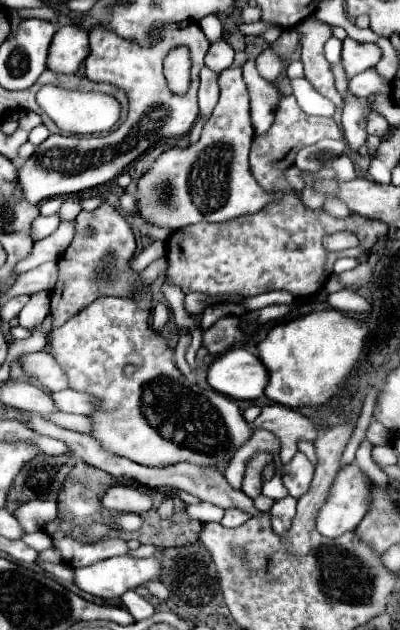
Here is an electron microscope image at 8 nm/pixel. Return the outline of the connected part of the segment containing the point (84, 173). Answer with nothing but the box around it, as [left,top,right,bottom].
[17,20,209,206]

